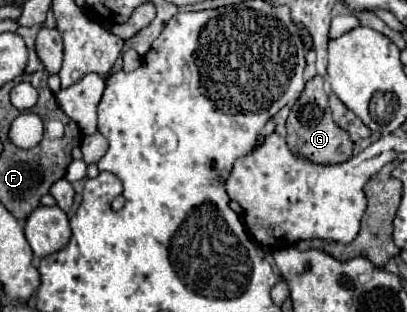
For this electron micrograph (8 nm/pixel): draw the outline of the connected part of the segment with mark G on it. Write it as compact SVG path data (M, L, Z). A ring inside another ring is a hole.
M316 75L306 83L306 89L298 97L296 105L290 111L288 123L288 147L294 155L306 157L312 163L344 163L354 155L354 143L342 127L332 121L332 111L328 105L328 93L324 91L324 79Z

